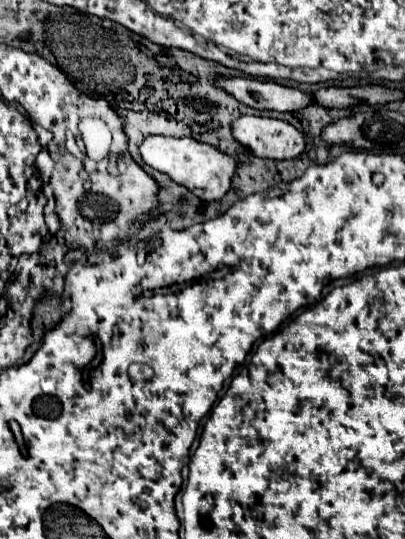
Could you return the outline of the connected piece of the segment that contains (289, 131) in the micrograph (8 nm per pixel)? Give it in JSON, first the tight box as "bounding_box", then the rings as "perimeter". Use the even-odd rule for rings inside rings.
{"bounding_box":[232,117,304,159],"perimeter":[[[240,117],[232,125],[234,137],[256,157],[294,159],[304,147],[304,135],[286,121],[270,117]]]}

